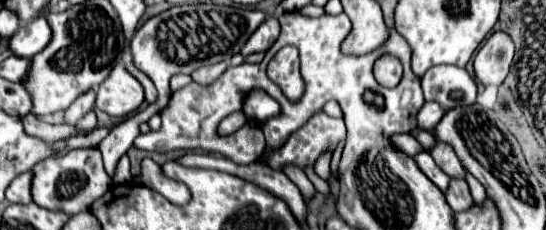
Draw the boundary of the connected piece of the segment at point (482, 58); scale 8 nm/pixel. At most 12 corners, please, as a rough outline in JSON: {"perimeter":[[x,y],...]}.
{"perimeter":[[491,33],[473,61],[481,85],[501,85],[509,73],[513,39]]}

